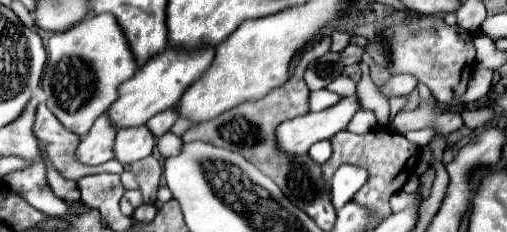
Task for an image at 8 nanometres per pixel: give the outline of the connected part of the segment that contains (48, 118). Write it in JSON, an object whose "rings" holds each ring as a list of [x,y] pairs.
{"rings":[[[39,104],[37,108],[37,118],[35,118],[35,128],[33,128],[37,140],[47,144],[47,154],[53,166],[69,180],[79,180],[89,174],[99,174],[99,172],[113,172],[121,174],[123,166],[119,160],[109,160],[101,166],[87,166],[81,164],[75,158],[75,150],[81,142],[81,138],[73,132],[69,132],[55,116],[53,112],[45,106]]]}

